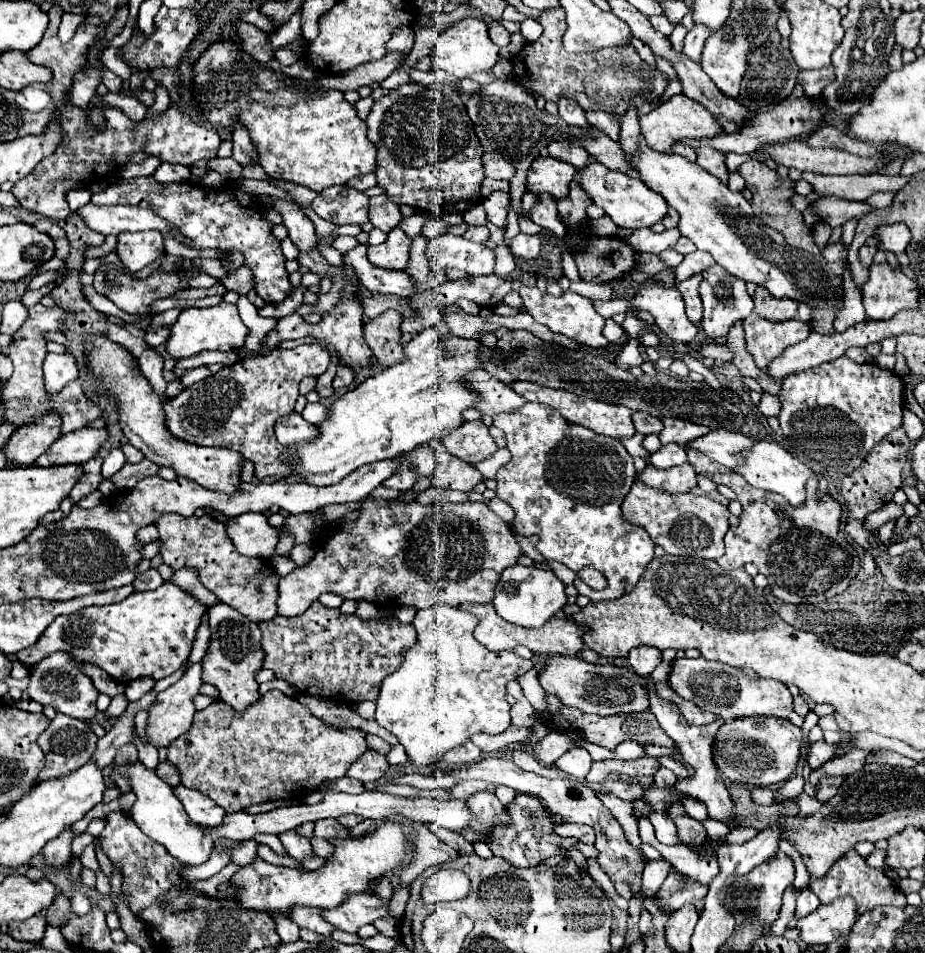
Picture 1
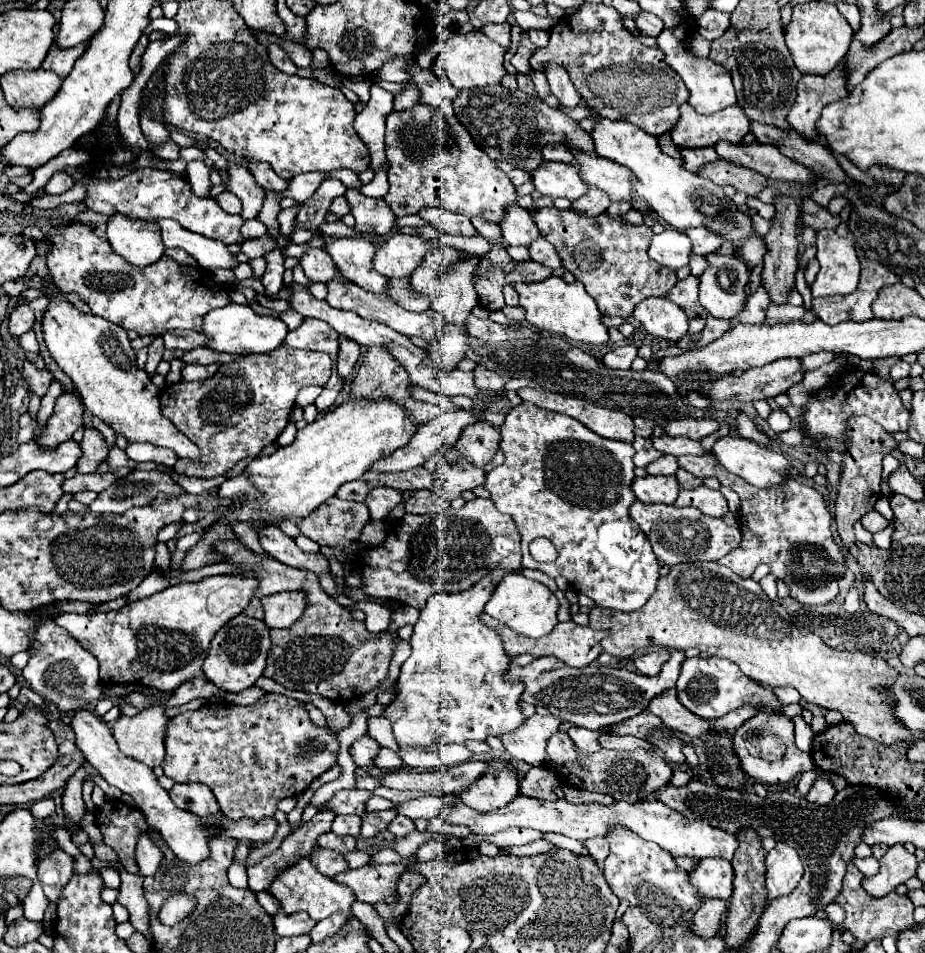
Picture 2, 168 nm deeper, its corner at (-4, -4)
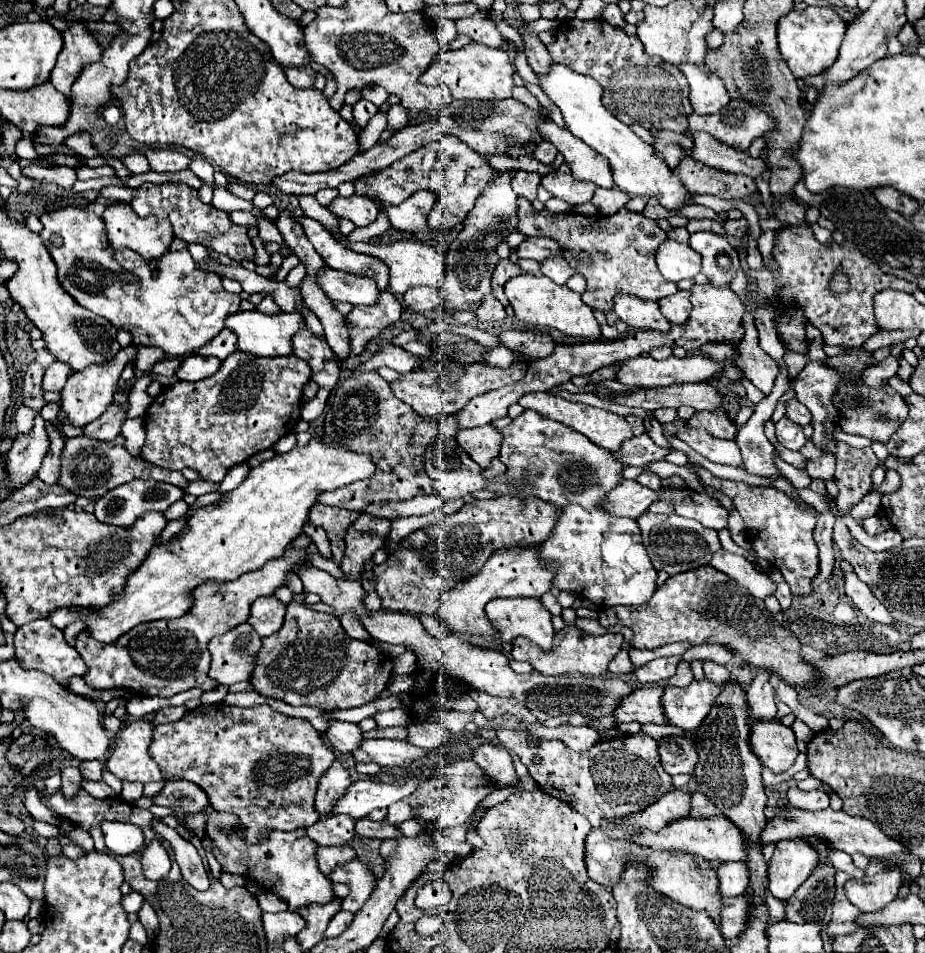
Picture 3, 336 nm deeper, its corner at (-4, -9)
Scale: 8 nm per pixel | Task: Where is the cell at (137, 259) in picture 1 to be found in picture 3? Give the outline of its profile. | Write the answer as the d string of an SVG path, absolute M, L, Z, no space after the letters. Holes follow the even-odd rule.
M112 204L102 216L106 224L108 244L114 250L130 248L146 260L160 258L174 240L172 226L160 218L138 218L128 204Z

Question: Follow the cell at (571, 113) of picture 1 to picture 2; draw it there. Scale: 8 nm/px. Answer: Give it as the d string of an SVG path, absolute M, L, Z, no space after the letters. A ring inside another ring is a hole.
M544 63L542 67L544 67L544 75L546 75L548 83L550 83L550 91L558 97L560 105L576 107L582 101L582 97L578 95L576 87L572 85L570 75L556 63Z

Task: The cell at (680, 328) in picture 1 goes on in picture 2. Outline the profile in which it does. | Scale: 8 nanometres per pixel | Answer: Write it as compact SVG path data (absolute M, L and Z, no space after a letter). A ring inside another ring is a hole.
M652 297L638 303L632 317L642 323L642 327L662 339L680 341L688 333L688 319L676 303L666 297Z

